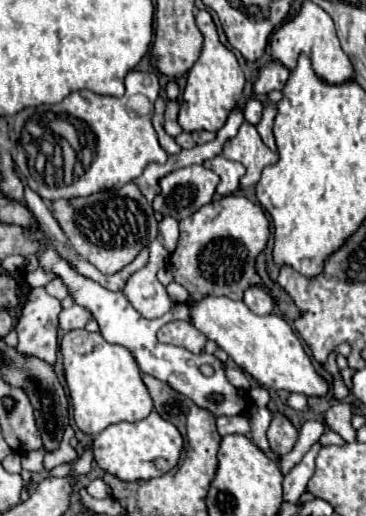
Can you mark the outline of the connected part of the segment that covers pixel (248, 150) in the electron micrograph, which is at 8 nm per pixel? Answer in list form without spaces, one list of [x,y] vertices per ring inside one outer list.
[[[243,123],[239,127],[239,133],[229,139],[227,147],[223,147],[223,157],[227,153],[227,159],[235,159],[239,163],[245,165],[247,173],[241,177],[241,187],[251,187],[251,185],[257,185],[259,177],[261,177],[261,171],[267,167],[267,165],[273,165],[277,163],[277,153],[273,153],[271,149],[265,147],[265,143],[261,141],[257,129],[251,125],[251,123]]]

